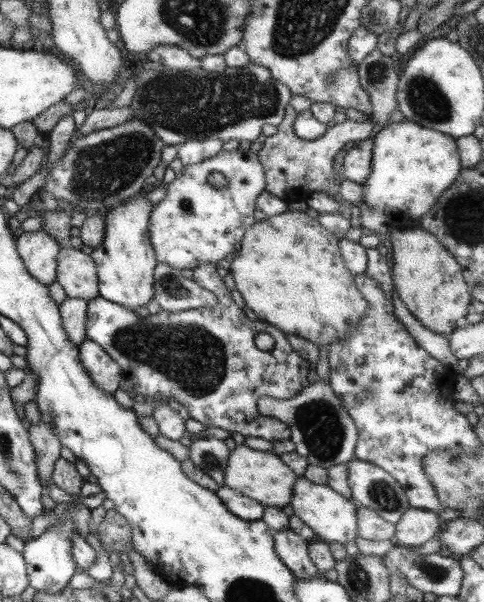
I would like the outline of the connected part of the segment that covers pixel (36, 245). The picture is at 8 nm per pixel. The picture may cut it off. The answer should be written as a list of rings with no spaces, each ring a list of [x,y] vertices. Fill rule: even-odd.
[[[43,230],[19,232],[17,236],[17,250],[20,252],[21,262],[25,264],[25,270],[43,286],[48,287],[56,280],[59,249],[59,244]]]

